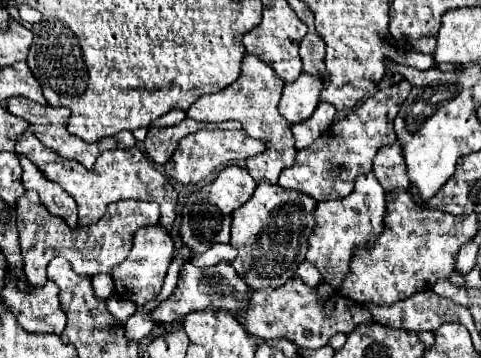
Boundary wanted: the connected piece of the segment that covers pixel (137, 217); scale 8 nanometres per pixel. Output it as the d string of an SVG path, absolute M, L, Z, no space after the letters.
M24 192L16 204L18 214L18 236L20 248L24 256L24 274L32 286L42 286L46 282L46 266L54 256L64 256L72 270L78 274L94 276L98 272L112 272L116 264L126 260L128 252L132 250L132 236L142 226L158 224L160 210L154 202L140 202L140 200L122 200L110 204L106 216L102 216L96 224L86 228L70 228L64 220L50 216L50 212L38 202L36 192Z

